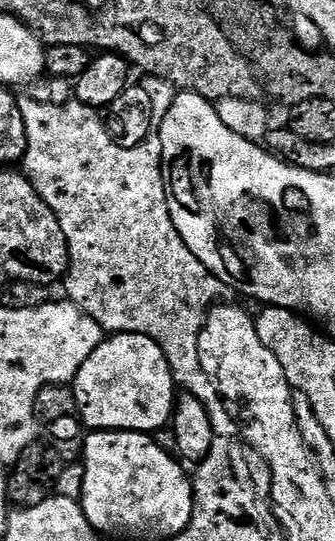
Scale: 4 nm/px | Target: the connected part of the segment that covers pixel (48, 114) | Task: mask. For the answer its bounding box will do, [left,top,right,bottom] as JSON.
[18,76,228,421]

